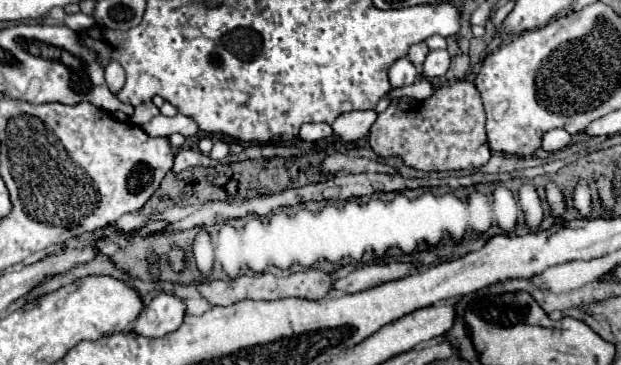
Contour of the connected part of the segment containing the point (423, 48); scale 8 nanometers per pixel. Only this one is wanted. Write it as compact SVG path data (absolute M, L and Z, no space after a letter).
M415 43L415 45L411 45L407 59L409 59L413 65L421 65L421 63L425 61L427 53L429 53L429 47L427 47L425 43Z

